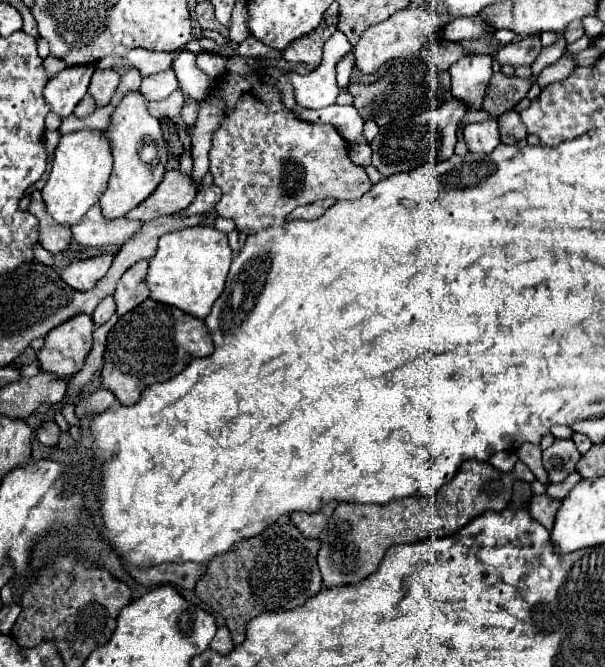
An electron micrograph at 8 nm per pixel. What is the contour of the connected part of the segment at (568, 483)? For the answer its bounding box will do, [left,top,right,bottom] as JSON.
[547,474,581,500]

